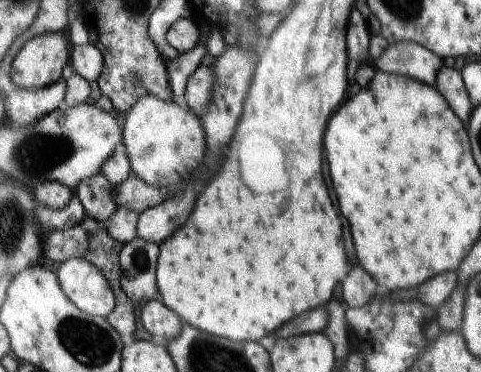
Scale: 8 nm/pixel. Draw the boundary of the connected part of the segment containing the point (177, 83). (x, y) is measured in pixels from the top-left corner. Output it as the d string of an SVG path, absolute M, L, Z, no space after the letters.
M200 38L198 44L185 54L179 54L170 60L166 66L166 72L168 74L168 86L172 90L174 100L182 102L184 100L184 92L186 92L186 84L188 78L194 74L194 72L200 66L202 58L205 55L204 40Z

